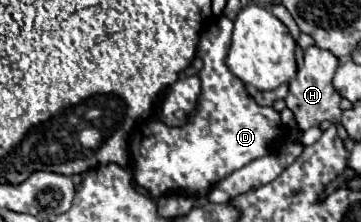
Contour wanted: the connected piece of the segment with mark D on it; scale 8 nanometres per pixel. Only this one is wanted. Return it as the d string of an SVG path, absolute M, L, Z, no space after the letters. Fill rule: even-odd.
M227 16L209 20L201 30L197 42L197 56L203 60L199 72L201 96L187 122L177 128L149 118L137 124L131 134L129 150L133 178L151 192L153 200L163 194L207 196L213 184L227 178L233 170L243 168L245 162L269 154L281 138L279 134L287 134L279 112L259 106L247 94L243 82L227 68L225 60L231 44L231 30L233 22Z

